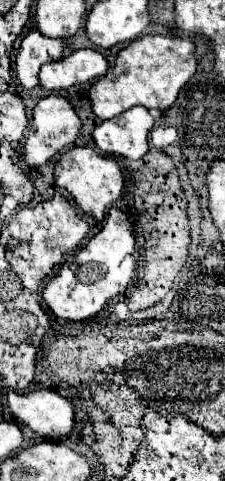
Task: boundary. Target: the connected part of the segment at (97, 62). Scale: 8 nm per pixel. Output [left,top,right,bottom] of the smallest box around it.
[39,48,109,92]

